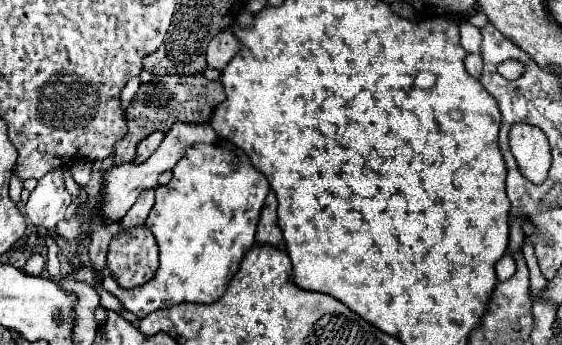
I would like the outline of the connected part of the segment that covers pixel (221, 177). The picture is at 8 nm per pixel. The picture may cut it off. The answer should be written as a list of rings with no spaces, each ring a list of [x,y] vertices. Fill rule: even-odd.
[[[221,139],[215,145],[197,143],[185,151],[185,155],[173,167],[173,177],[167,185],[155,189],[155,205],[147,217],[147,227],[155,235],[159,243],[161,265],[151,283],[145,283],[139,289],[123,289],[111,279],[111,275],[103,277],[103,289],[115,295],[127,311],[135,317],[143,319],[145,315],[167,309],[179,303],[213,303],[227,289],[233,279],[237,267],[241,265],[243,255],[255,245],[255,229],[259,223],[259,213],[269,193],[269,183],[263,173],[251,167],[251,161],[239,147]]]

